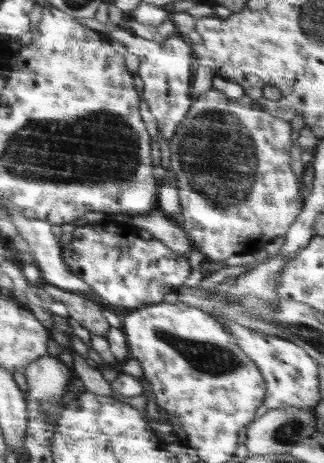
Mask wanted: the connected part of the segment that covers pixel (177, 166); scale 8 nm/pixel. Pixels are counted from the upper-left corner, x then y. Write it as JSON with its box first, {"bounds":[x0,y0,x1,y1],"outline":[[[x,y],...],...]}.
{"bounds":[169,88,305,262],"outline":[[[211,88],[193,100],[185,118],[177,125],[173,136],[170,138],[169,168],[176,176],[181,213],[184,218],[183,229],[187,232],[185,234],[188,236],[188,239],[191,240],[192,248],[201,252],[205,256],[205,260],[221,262],[227,260],[230,256],[238,254],[251,255],[254,252],[261,252],[264,250],[265,245],[273,242],[275,238],[284,236],[289,227],[294,223],[294,220],[300,215],[305,198],[299,196],[299,184],[302,181],[298,180],[290,165],[291,134],[293,134],[293,131],[290,121],[271,116],[271,113],[261,108],[255,100],[245,94],[241,98],[231,99],[222,92]]]}

